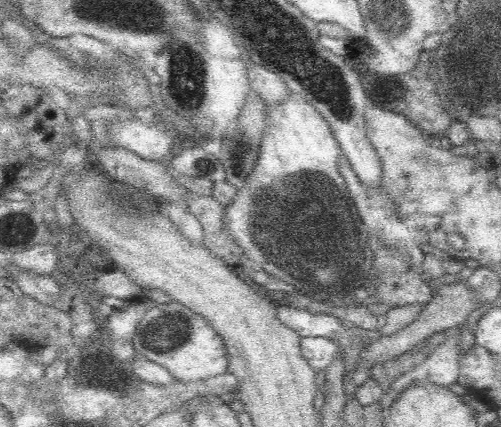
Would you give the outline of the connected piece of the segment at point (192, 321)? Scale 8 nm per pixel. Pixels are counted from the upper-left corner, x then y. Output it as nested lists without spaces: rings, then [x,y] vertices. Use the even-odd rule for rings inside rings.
[[[170,301],[164,305],[156,305],[146,311],[134,333],[134,349],[138,355],[148,357],[148,361],[162,365],[174,379],[178,381],[204,381],[216,375],[224,375],[230,369],[228,351],[224,339],[214,331],[214,327],[206,321],[206,317],[188,311],[188,307],[178,301]]]

